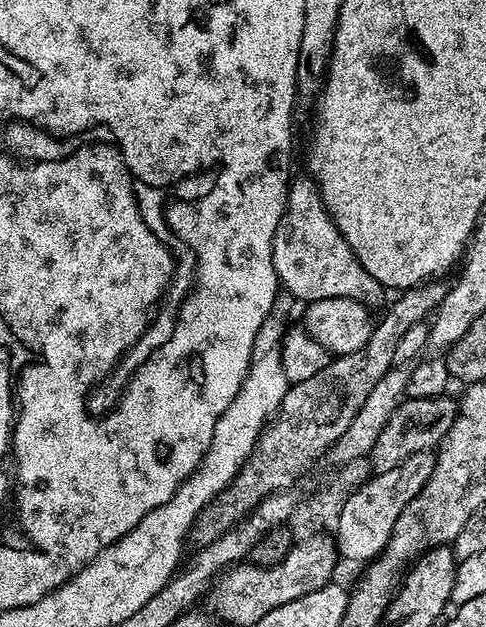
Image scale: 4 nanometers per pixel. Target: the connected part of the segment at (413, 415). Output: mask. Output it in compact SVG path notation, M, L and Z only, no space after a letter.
M451 396L431 397L430 399L414 399L408 397L386 419L386 427L378 431L378 439L374 439L374 447L368 452L367 460L372 461L373 474L390 471L398 467L402 459L410 459L410 455L418 455L418 451L432 451L444 440L445 435L456 418L458 408Z

